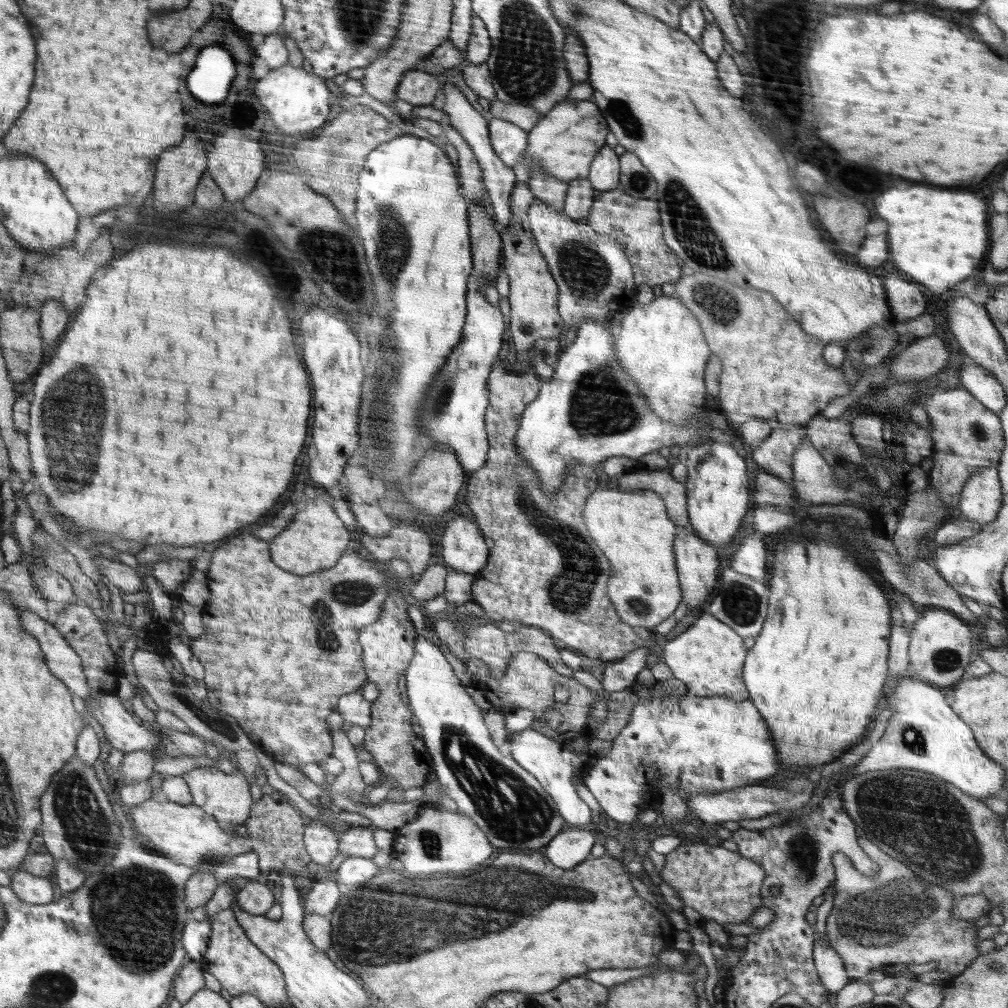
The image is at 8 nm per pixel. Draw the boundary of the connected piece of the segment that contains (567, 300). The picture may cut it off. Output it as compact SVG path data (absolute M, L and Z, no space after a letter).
M541 200L532 202L527 212L529 230L535 236L536 244L546 260L549 272L559 288L557 303L558 314L568 324L580 325L588 319L606 321L610 316L622 316L634 304L637 304L637 286L634 279L634 268L630 258L612 235L602 235L596 232L587 221L570 218L567 214L554 210Z

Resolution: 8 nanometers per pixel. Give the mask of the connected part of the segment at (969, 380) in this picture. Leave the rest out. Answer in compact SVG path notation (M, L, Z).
M962 363L958 372L959 384L979 400L988 410L999 413L1007 403L1004 387L984 368Z

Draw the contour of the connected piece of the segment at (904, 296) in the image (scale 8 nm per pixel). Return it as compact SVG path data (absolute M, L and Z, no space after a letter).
M895 274L886 276L883 283L888 307L898 323L918 318L922 313L926 313L929 293L922 285L902 280L902 276Z

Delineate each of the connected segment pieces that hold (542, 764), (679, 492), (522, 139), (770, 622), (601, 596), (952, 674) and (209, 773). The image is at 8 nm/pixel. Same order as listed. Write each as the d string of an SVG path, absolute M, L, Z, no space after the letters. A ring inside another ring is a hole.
M530 727L522 732L512 733L509 738L510 752L512 760L516 759L524 770L534 775L544 790L555 799L559 813L566 819L566 823L573 827L586 827L590 824L590 808L584 800L580 799L572 778L576 770L584 770L587 764L592 760L589 748L586 748L582 754L575 752L572 747L564 747L562 743L555 742L543 734L535 732Z
M653 468L652 472L626 472L619 478L618 489L656 492L666 503L671 521L676 526L688 524L687 487L671 474L670 469Z
M493 118L490 122L490 135L495 153L507 166L514 168L523 161L527 141L530 139L526 130L507 119Z
M812 540L789 541L778 544L778 550L775 552L782 552L782 554L775 553L775 570L772 578L767 582L769 588L767 617L760 634L755 638L755 644L747 652L743 664L743 681L749 692L749 699L760 711L760 715L764 716L764 721L768 724L768 731L772 731L772 740L774 740L774 746L776 746L776 752L778 752L778 762L784 766L782 768L784 774L779 773L779 777L794 777L794 774L790 776L788 772L802 772L806 766L828 764L828 762L840 758L852 744L858 744L866 736L864 732L867 732L867 728L874 722L877 715L876 711L883 702L882 688L884 688L884 683L888 679L888 638L894 612L893 604L888 603L884 591L880 590L874 576L860 570L856 560L850 554L846 554L840 546L836 546L834 542L824 542L824 540L816 540L816 542L812 542Z
M496 360L496 370L492 370L492 406L487 406L488 409L488 438L491 441L491 450L488 453L488 462L484 466L484 470L477 470L476 473L471 473L468 483L466 484L466 496L464 496L464 504L468 506L474 520L480 525L480 530L483 530L484 536L492 538L494 541L494 547L491 548L491 558L487 562L487 566L475 573L474 582L471 584L471 600L482 607L488 618L491 618L495 623L502 621L513 622L516 625L526 625L541 628L544 632L547 632L551 638L558 638L564 642L566 648L574 649L578 653L581 653L587 664L589 663L602 663L607 661L616 661L626 657L628 653L636 651L641 646L649 644L649 641L654 639L652 634L647 628L633 627L628 623L622 624L622 620L618 620L618 614L614 610L614 606L610 604L608 596L606 596L606 586L608 586L608 578L610 578L610 564L606 560L606 556L600 552L600 548L594 544L592 536L588 534L586 530L586 524L582 520L582 508L584 508L584 502L586 498L598 488L598 474L594 472L595 467L586 465L572 465L571 469L567 470L566 482L560 488L559 492L555 494L553 499L549 499L543 493L541 484L537 474L533 471L533 468L519 455L519 448L515 443L515 434L519 430L520 421L522 420L523 412L527 409L527 406L539 396L539 389L542 388L540 383L543 383L538 376L534 374L522 374L522 376L514 376L514 374L508 374Z
M946 609L926 610L920 616L909 633L909 672L941 689L954 687L971 661L971 653L976 650L974 634L966 621Z
M215 766L195 768L181 777L190 788L193 804L206 810L209 815L216 819L216 822L225 832L236 838L238 834L234 831L234 826L243 824L248 818L254 802L250 793L252 780L239 769L234 770L234 773L224 774L222 770L218 770Z

